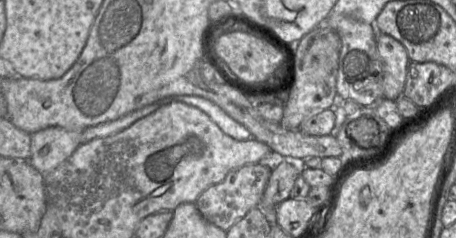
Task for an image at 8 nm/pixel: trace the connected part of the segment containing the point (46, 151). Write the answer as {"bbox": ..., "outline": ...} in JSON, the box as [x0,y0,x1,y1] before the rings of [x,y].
{"bbox":[28,127,82,175],"outline":[[[49,127],[31,134],[28,162],[43,175],[48,174],[81,145],[82,131]]]}

